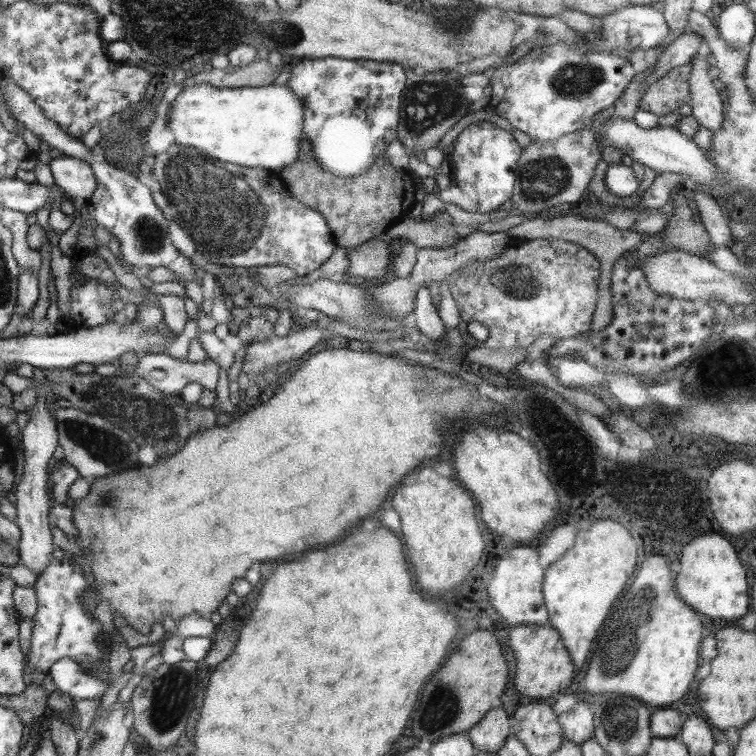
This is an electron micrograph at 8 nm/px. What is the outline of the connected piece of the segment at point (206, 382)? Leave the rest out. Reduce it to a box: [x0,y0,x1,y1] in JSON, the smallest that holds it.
[133,352,222,396]

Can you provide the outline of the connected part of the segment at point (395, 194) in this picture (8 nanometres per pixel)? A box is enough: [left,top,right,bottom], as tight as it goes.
[276,138,416,248]

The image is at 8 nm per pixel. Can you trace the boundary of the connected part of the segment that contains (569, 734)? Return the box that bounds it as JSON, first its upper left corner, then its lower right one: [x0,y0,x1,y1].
[559,701,594,746]

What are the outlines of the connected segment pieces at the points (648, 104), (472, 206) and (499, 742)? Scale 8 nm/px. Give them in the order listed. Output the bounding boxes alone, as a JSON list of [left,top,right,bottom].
[[639,63,689,116],[439,121,522,213],[466,708,509,753]]

